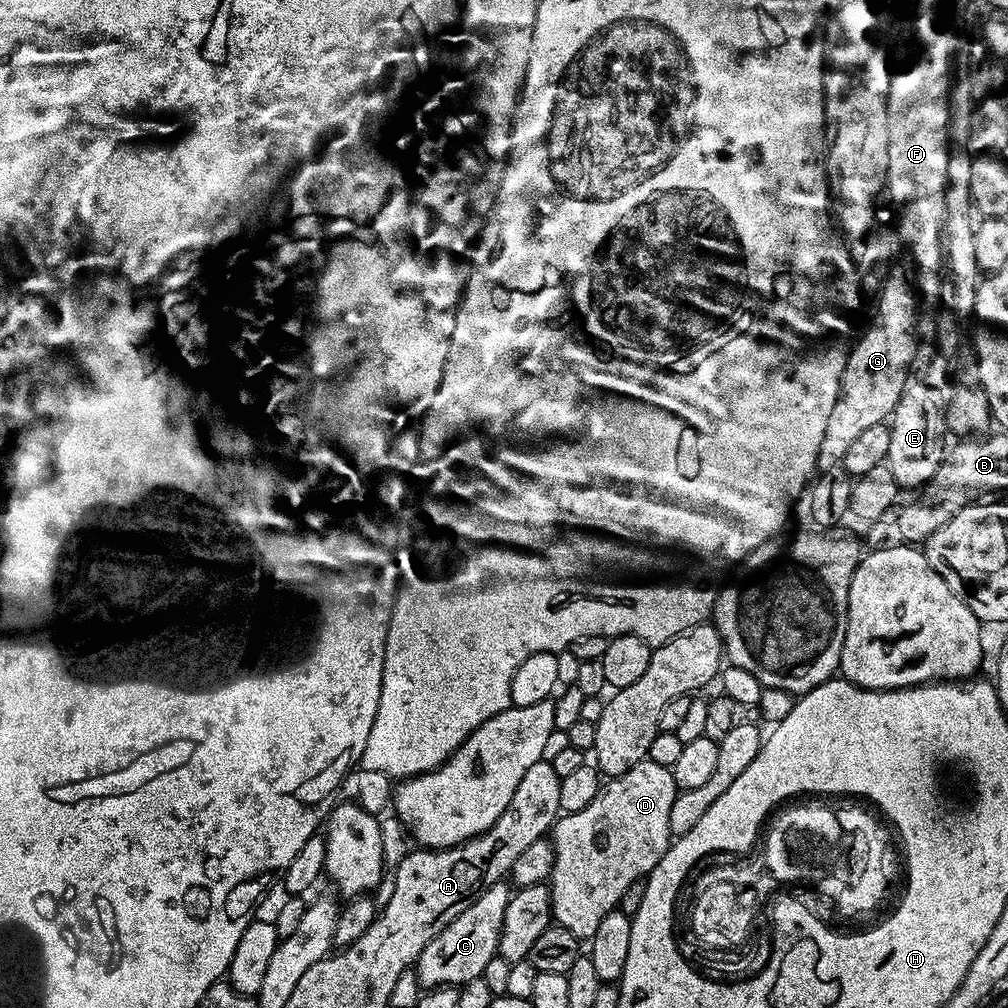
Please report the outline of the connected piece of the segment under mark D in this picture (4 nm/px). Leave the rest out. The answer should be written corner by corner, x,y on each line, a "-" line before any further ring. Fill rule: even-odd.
645,758
636,765
630,767
630,770
622,774
616,779
609,779
603,785
601,791
585,809
578,810
577,813
567,813
561,815
550,829
550,847
552,849
552,873
550,875
550,903
552,905
552,918
559,927
570,930
570,934
574,934
577,940
587,941
593,934
594,930
598,930
598,922
602,922
602,918
606,918
606,914
617,911
620,899
626,886
630,886
630,882
635,880
644,880
649,872
654,870
654,866
658,866
658,862
666,854
668,845
673,839
670,830
670,806
674,802
678,789
674,778
672,777
672,769
666,765
658,765
657,762

